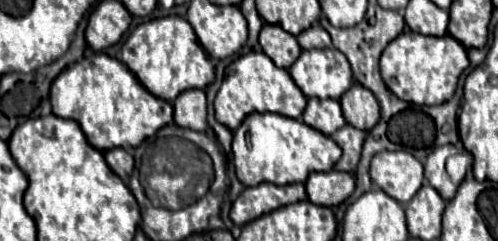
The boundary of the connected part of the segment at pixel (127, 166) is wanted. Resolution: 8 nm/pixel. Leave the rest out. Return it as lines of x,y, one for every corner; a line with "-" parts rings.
123,148
107,150
103,156
105,156
107,166
127,184
131,172
133,172
133,156
127,150
123,150

